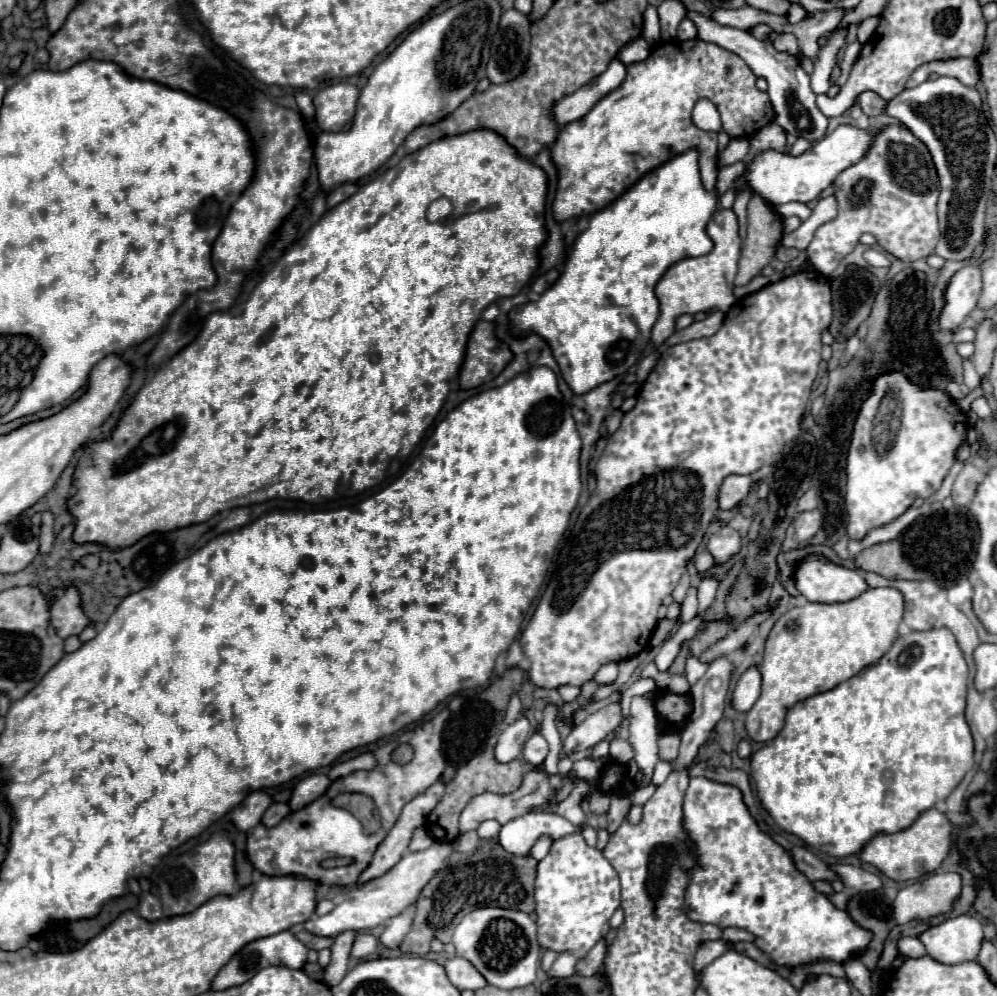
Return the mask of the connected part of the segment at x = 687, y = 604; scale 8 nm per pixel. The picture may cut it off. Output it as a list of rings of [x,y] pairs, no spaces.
[[[689,588],[687,598],[681,606],[681,622],[689,622],[697,614],[697,590]]]

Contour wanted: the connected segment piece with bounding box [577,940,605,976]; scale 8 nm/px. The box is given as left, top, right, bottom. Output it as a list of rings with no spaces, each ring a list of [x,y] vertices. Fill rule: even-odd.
[[[601,940],[601,942],[577,964],[577,974],[581,974],[581,976],[591,976],[591,974],[595,974],[595,972],[601,968],[603,958],[605,958],[605,942]]]

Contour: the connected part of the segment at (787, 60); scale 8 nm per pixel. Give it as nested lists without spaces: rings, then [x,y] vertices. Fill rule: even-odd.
[[[689,10],[687,16],[689,16],[689,20],[693,20],[693,24],[697,24],[697,38],[699,40],[713,42],[713,44],[717,44],[717,46],[721,46],[721,48],[725,48],[729,52],[735,52],[737,56],[741,56],[747,62],[747,66],[753,70],[753,74],[757,78],[767,80],[767,84],[769,84],[767,94],[769,94],[773,110],[775,110],[775,122],[781,124],[781,128],[785,128],[787,134],[803,136],[803,138],[807,138],[811,142],[817,142],[817,140],[821,140],[825,136],[827,118],[815,106],[815,94],[813,94],[813,90],[809,86],[811,76],[801,64],[803,62],[801,52],[797,52],[797,54],[779,52],[779,50],[775,50],[773,44],[761,42],[761,40],[753,38],[751,34],[747,34],[745,30],[723,26],[717,20],[703,16],[701,12]],[[805,118],[809,120],[809,124],[803,124]]]

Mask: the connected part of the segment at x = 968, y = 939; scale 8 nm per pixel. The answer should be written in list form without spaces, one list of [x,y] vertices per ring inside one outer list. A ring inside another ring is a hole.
[[[969,914],[947,918],[945,922],[927,928],[919,934],[929,956],[943,964],[959,964],[975,960],[981,948],[981,922]]]

